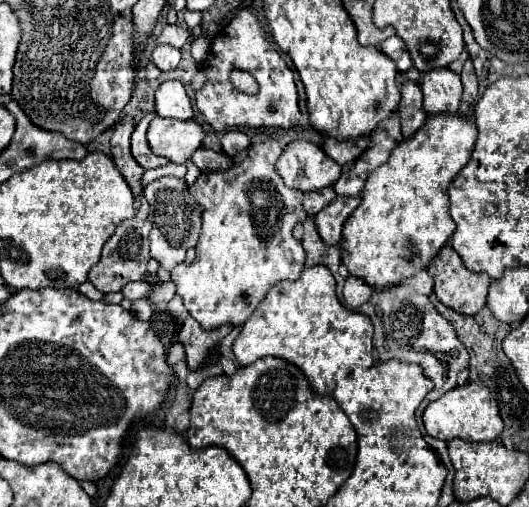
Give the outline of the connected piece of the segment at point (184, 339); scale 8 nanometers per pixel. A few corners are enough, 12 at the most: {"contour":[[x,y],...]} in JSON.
{"contour":[[186,317],[178,339],[186,349],[188,369],[202,365],[208,349],[234,325],[208,331]]}

